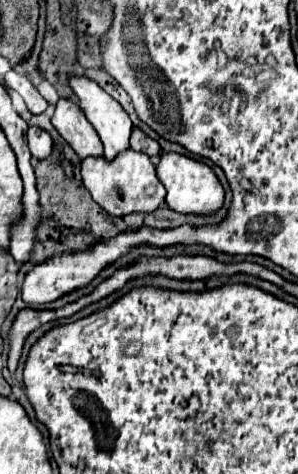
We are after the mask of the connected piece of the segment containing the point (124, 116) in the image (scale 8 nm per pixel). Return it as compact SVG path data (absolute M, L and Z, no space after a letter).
M73 74L73 78L69 78L69 86L75 94L75 100L79 104L79 108L85 112L87 120L93 124L93 128L97 130L103 146L105 146L105 158L113 160L121 150L129 148L129 134L133 128L133 122L129 118L129 114L123 110L123 106L111 98L95 80L87 78L87 76L77 76Z

